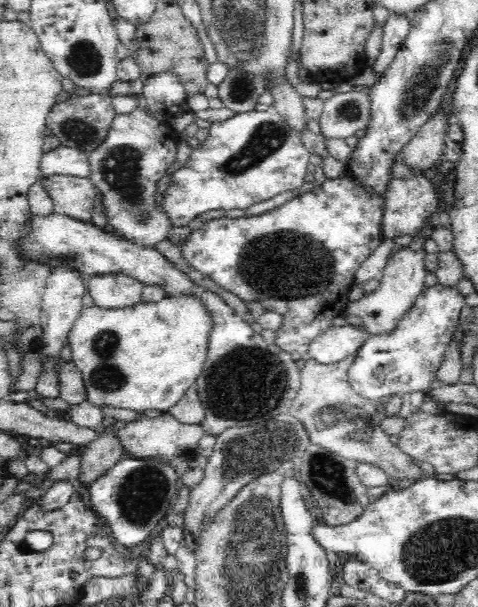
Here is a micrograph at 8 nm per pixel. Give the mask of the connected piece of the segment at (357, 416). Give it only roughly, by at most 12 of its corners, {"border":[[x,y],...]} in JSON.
{"border":[[357,352],[306,358],[288,412],[312,444],[380,468],[392,485],[431,476],[390,442],[351,387]]}

